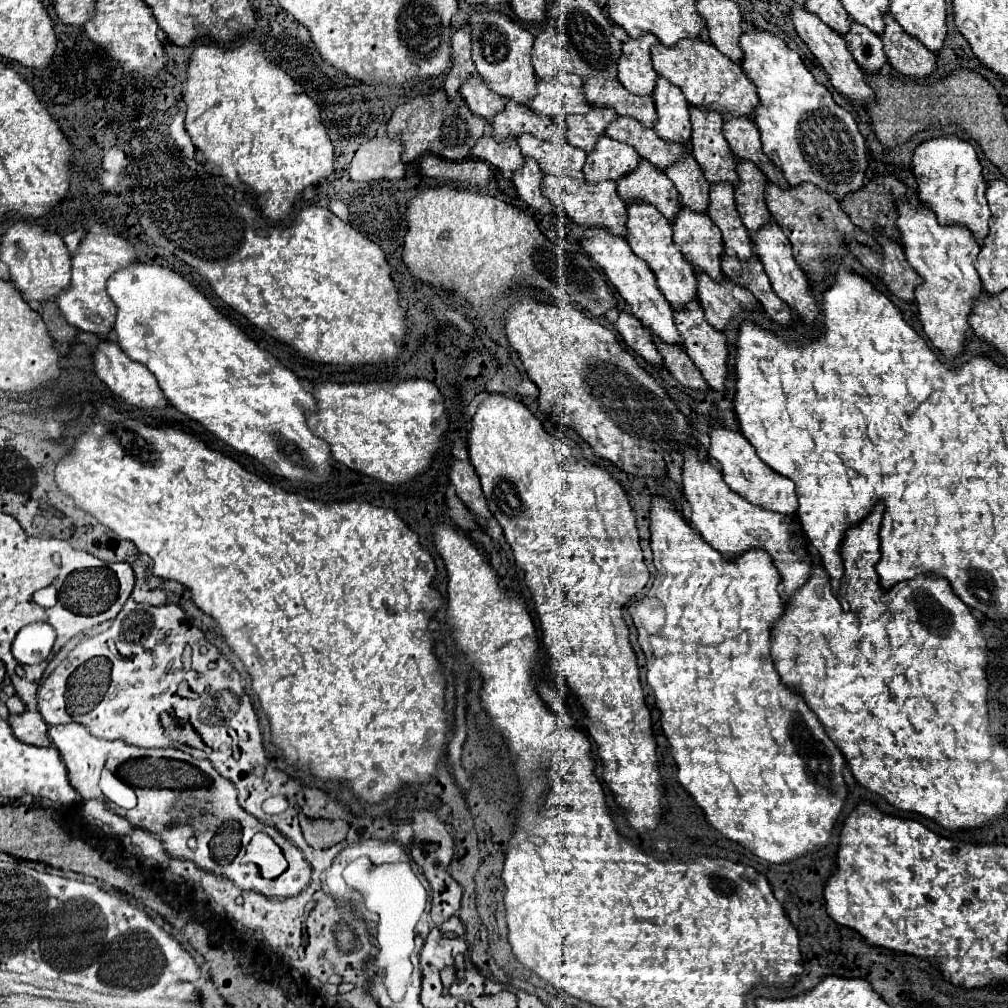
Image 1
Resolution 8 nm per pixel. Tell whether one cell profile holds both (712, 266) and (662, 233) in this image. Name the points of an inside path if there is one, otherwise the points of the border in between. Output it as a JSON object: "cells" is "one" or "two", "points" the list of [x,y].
{"cells":"two","points":[[671,222],[674,243],[680,248],[682,255],[686,257],[686,259],[693,265]]}

